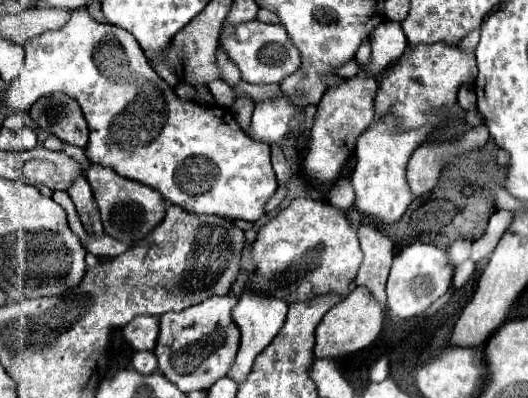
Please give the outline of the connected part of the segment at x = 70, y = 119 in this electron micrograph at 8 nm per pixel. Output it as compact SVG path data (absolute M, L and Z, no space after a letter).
M50 94L40 98L30 108L30 118L44 130L56 134L60 140L86 148L88 144L88 124L82 116L76 100L66 94Z

